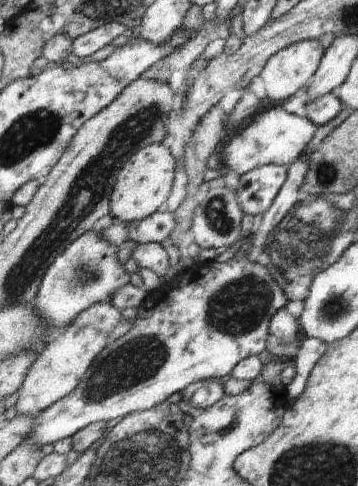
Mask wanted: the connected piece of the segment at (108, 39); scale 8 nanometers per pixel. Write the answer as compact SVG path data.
M120 23L105 24L75 39L73 41L73 53L80 58L92 56L122 35L130 35L126 25Z

